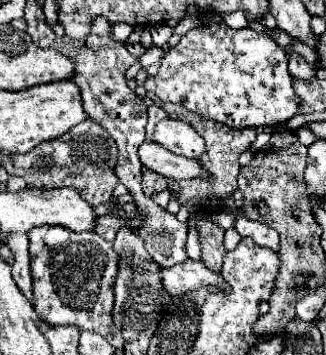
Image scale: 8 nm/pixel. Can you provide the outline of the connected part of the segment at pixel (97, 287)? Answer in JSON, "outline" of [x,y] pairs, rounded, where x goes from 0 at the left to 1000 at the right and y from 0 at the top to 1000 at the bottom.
{"outline":[[[104,639],[92,656],[92,752],[104,792],[104,870],[129,904],[147,915],[233,915],[245,932],[288,932],[325,949],[331,921],[344,915],[344,859],[350,859],[350,786],[362,758],[362,718],[344,701],[337,679],[319,679],[288,651],[233,656],[202,639]]]}

